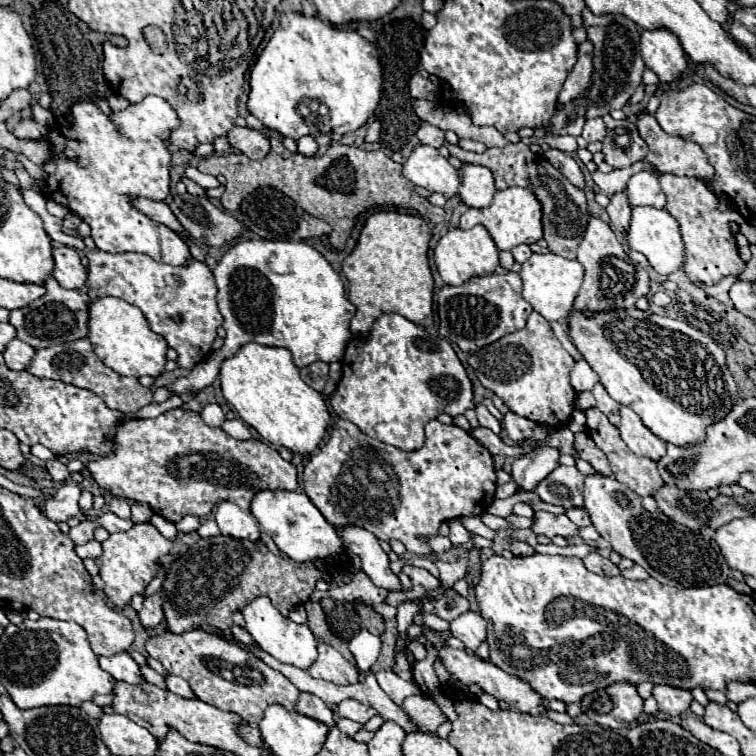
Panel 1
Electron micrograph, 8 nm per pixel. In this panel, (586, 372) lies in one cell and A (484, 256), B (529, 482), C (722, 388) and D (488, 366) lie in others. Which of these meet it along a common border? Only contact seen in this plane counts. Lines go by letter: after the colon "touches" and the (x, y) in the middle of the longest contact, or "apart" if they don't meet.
A: apart
B: apart
C: touches (592, 368)
D: touches (570, 381)

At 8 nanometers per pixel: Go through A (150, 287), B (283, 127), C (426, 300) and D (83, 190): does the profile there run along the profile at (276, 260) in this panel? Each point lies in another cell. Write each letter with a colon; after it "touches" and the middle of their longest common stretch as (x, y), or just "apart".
A: touches (216, 298)
B: apart
C: touches (354, 313)
D: apart

